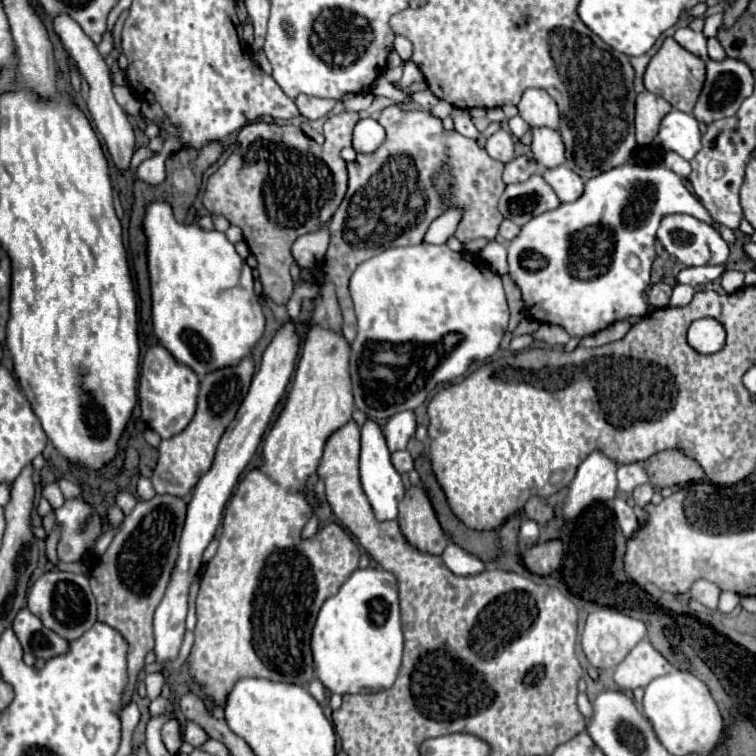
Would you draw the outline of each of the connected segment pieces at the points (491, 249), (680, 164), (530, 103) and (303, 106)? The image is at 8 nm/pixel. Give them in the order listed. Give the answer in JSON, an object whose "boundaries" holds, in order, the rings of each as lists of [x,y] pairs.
{"boundaries":[[[[496,240],[488,242],[482,252],[480,252],[480,258],[496,272],[496,274],[508,274],[508,264],[506,264],[506,246],[504,244],[498,244]]],[[[668,152],[664,158],[664,164],[666,164],[666,168],[670,168],[672,172],[676,172],[682,178],[690,176],[690,162],[684,160],[682,156],[678,156],[676,152]]],[[[530,88],[522,94],[518,104],[520,116],[530,124],[530,128],[552,128],[558,130],[560,126],[560,112],[556,102],[546,90]]],[[[300,94],[294,102],[306,120],[318,120],[322,116],[328,116],[336,104],[336,100],[322,100],[322,98],[312,98],[304,94]]]]}

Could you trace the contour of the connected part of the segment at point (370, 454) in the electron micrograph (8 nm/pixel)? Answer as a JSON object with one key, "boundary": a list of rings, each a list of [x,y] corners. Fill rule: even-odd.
{"boundary":[[[366,420],[364,428],[362,428],[362,452],[360,452],[360,480],[362,480],[362,488],[364,494],[368,496],[374,514],[380,522],[386,520],[396,520],[398,516],[398,500],[400,496],[404,496],[404,484],[400,474],[392,468],[390,462],[390,450],[386,446],[386,440],[382,436],[382,430],[376,422]]]}

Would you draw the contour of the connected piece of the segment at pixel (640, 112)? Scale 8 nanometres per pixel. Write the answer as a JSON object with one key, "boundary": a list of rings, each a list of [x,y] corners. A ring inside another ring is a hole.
{"boundary":[[[642,92],[636,98],[636,142],[648,146],[660,128],[662,118],[672,110],[672,104],[652,92]]]}

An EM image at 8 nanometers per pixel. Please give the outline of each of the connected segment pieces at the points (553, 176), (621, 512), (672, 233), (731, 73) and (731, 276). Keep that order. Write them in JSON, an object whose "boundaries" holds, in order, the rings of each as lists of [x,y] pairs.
{"boundaries":[[[[566,166],[544,170],[542,176],[546,176],[546,182],[554,188],[562,202],[574,202],[584,192],[584,180]]],[[[616,498],[616,500],[614,500],[614,512],[616,512],[618,524],[620,524],[624,536],[630,538],[630,536],[638,530],[638,526],[640,526],[638,520],[636,520],[636,516],[634,516],[634,510],[626,504],[624,498]]],[[[688,214],[678,216],[666,216],[658,228],[658,240],[664,244],[666,252],[676,256],[686,266],[714,266],[724,264],[730,256],[728,242],[722,238],[722,234],[708,222],[702,222]]],[[[708,60],[706,64],[706,84],[702,88],[702,94],[698,98],[698,104],[694,108],[694,116],[700,122],[710,122],[710,120],[720,120],[720,118],[728,118],[734,116],[740,108],[740,104],[752,94],[754,88],[754,76],[750,72],[750,68],[746,68],[746,64],[742,64],[740,60],[722,60],[722,62],[714,62]]],[[[736,270],[724,272],[724,290],[726,292],[736,292],[742,286],[744,286],[744,274],[742,272],[736,272]]]]}

